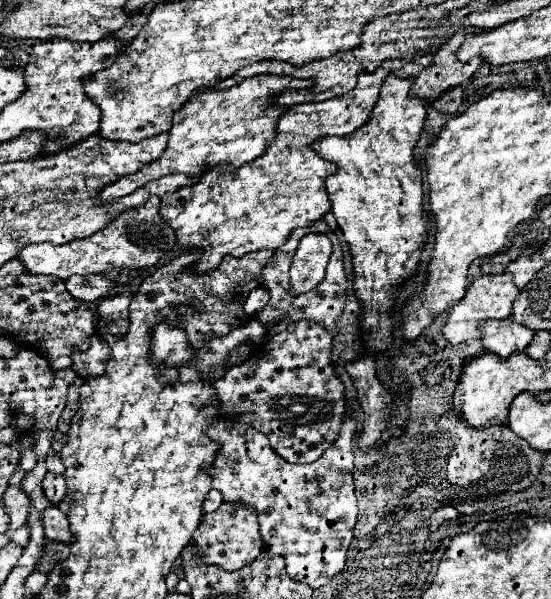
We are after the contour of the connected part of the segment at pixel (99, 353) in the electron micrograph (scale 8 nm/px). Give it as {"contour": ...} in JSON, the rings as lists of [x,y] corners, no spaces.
{"contour":[[[93,335],[91,347],[87,351],[75,349],[71,353],[71,359],[73,359],[73,369],[81,377],[99,377],[105,371],[105,365],[109,359],[109,347],[99,335]]]}

